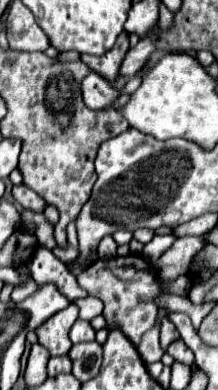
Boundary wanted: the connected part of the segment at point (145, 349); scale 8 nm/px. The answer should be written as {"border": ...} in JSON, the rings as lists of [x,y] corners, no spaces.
{"border":[[[161,308],[157,314],[157,320],[155,320],[155,326],[143,334],[143,338],[141,338],[139,346],[137,346],[141,358],[143,358],[147,364],[157,362],[157,360],[161,360],[161,356],[163,356],[163,348],[159,346],[159,324],[161,324],[163,316],[167,316],[167,312]]]}

